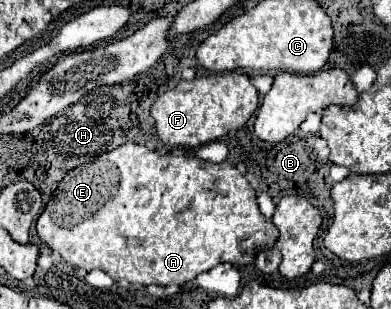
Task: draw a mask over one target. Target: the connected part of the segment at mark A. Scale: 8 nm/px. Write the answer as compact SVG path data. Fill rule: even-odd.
M134 142L116 144L116 148L104 152L104 160L108 160L108 164L116 164L116 172L120 172L120 188L116 188L116 196L112 196L96 216L80 220L76 228L60 228L60 224L52 220L52 208L44 208L36 224L42 242L76 268L100 268L114 280L124 278L132 284L170 286L184 284L220 262L232 262L236 266L250 264L258 250L272 248L278 240L276 226L266 220L258 208L256 190L244 174L228 162L214 164L196 156L160 156L158 152L150 152Z

